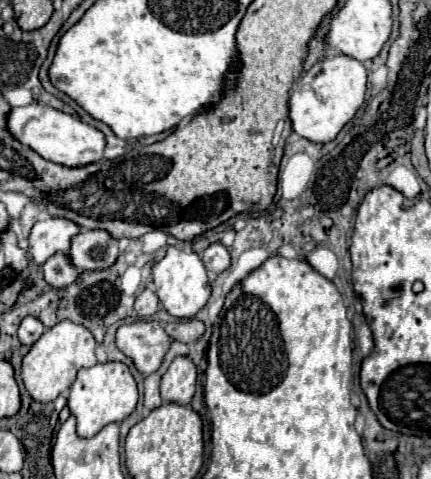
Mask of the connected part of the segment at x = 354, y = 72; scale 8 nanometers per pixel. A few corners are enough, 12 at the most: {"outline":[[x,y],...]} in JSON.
{"outline":[[344,54],[292,86],[292,130],[336,138],[364,102],[366,68]]}

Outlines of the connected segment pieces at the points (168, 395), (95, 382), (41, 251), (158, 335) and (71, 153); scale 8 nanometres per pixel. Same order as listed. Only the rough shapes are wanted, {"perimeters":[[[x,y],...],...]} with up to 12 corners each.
{"perimeters":[[[174,358],[160,382],[164,402],[188,406],[196,366]],[[122,362],[78,370],[68,408],[78,436],[122,422],[138,402]],[[66,218],[36,222],[30,256],[44,264],[66,252],[80,226]],[[156,320],[122,324],[116,346],[144,376],[170,348]],[[44,104],[12,108],[6,130],[44,160],[84,166],[104,134]]]}

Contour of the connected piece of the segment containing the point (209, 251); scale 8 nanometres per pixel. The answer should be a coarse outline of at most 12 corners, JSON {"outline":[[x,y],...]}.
{"outline":[[220,242],[202,252],[208,272],[224,272],[230,266],[228,248]]}

